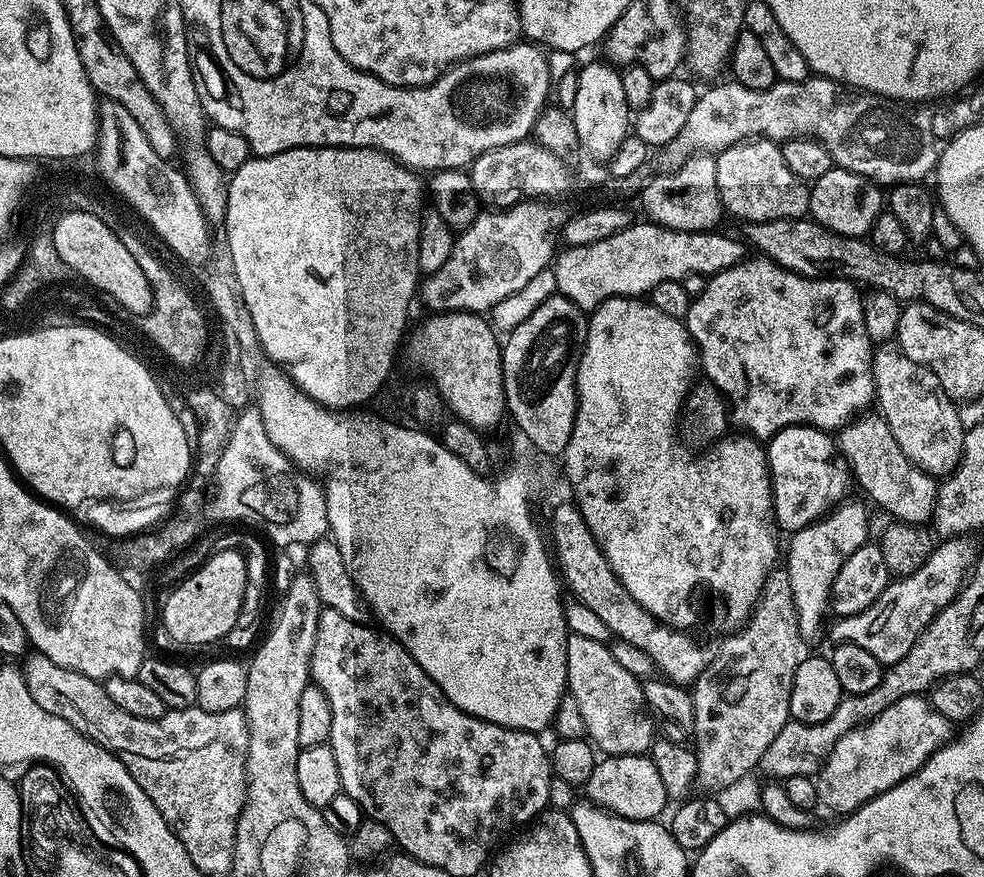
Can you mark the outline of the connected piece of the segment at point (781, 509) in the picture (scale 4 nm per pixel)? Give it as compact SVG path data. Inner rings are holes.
M793 426L784 428L781 432L771 437L766 444L766 463L770 473L772 486L772 506L774 509L774 520L777 525L785 528L788 534L797 532L799 528L805 528L823 517L837 502L843 501L844 487L850 484L850 476L847 471L840 469L836 461L838 448L832 445L832 440L827 431L811 426Z

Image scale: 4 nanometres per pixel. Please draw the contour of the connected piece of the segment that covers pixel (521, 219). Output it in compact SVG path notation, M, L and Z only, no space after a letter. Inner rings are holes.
M540 202L528 203L532 204L516 204L505 212L481 211L472 227L453 239L450 258L446 258L442 270L431 273L422 284L422 296L424 292L433 313L487 313L553 263L557 248L552 241L552 216L536 204Z

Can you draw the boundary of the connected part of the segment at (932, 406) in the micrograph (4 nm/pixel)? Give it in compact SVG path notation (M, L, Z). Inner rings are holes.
M899 350L877 351L871 365L874 396L878 404L880 400L879 415L890 426L890 434L894 434L902 454L933 477L951 473L960 463L966 428L960 425L957 405L940 387L938 378L926 366L906 358Z

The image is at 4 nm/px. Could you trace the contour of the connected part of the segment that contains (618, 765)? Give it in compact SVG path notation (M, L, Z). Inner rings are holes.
M648 754L608 756L601 759L586 781L587 788L601 809L633 822L655 821L664 804L669 803L666 786L662 786L662 774L658 774L658 766L654 766L652 757Z

